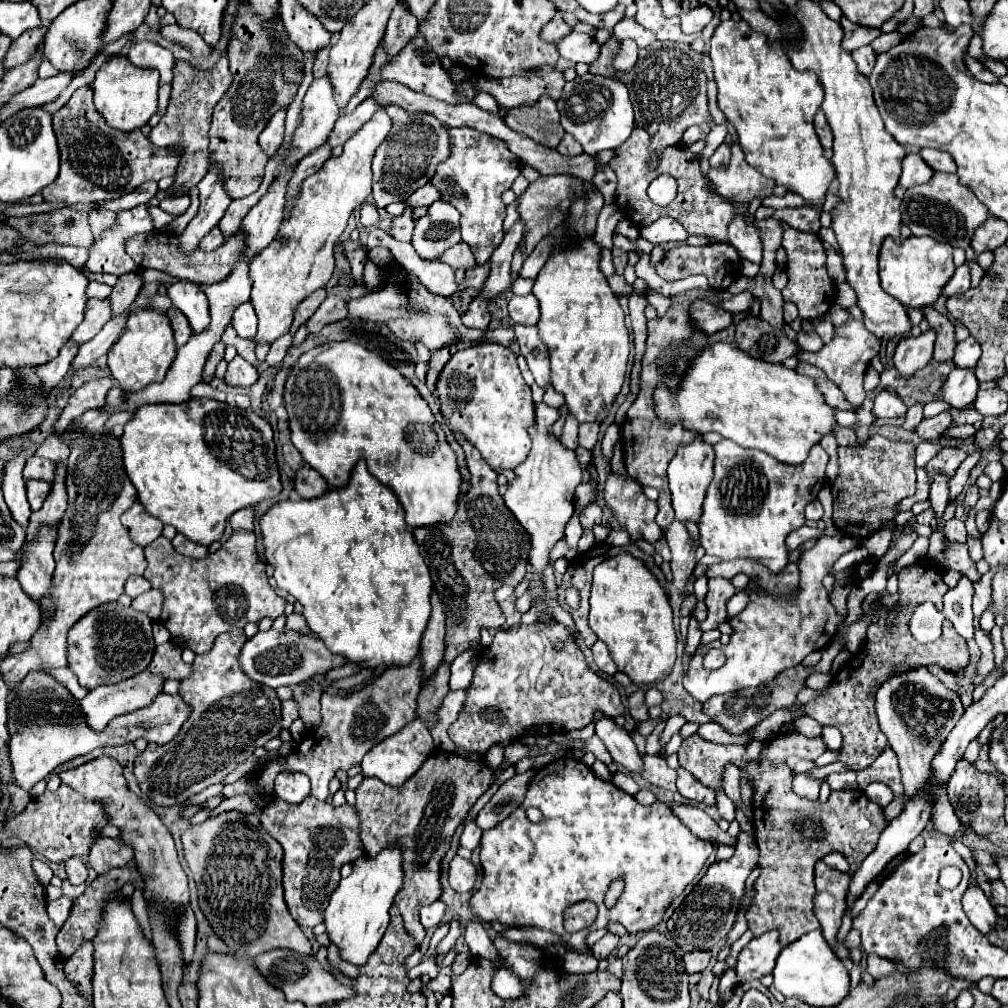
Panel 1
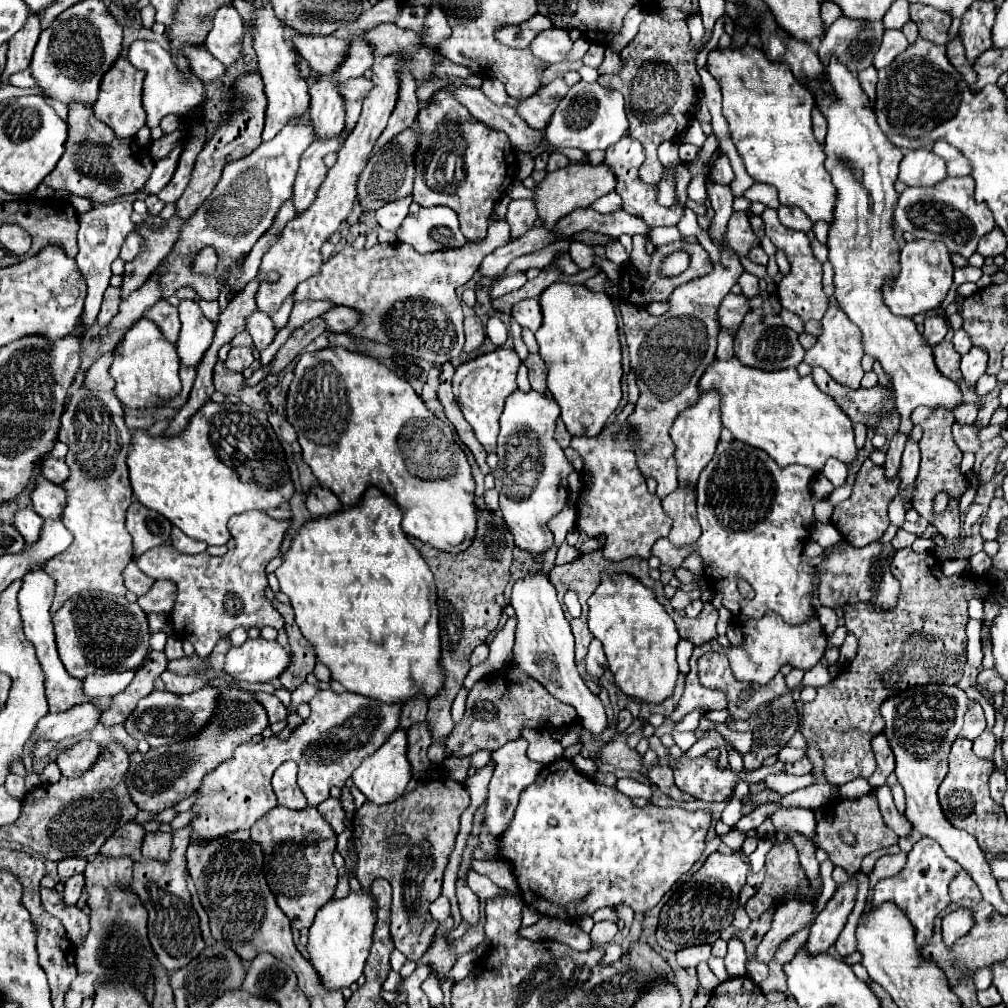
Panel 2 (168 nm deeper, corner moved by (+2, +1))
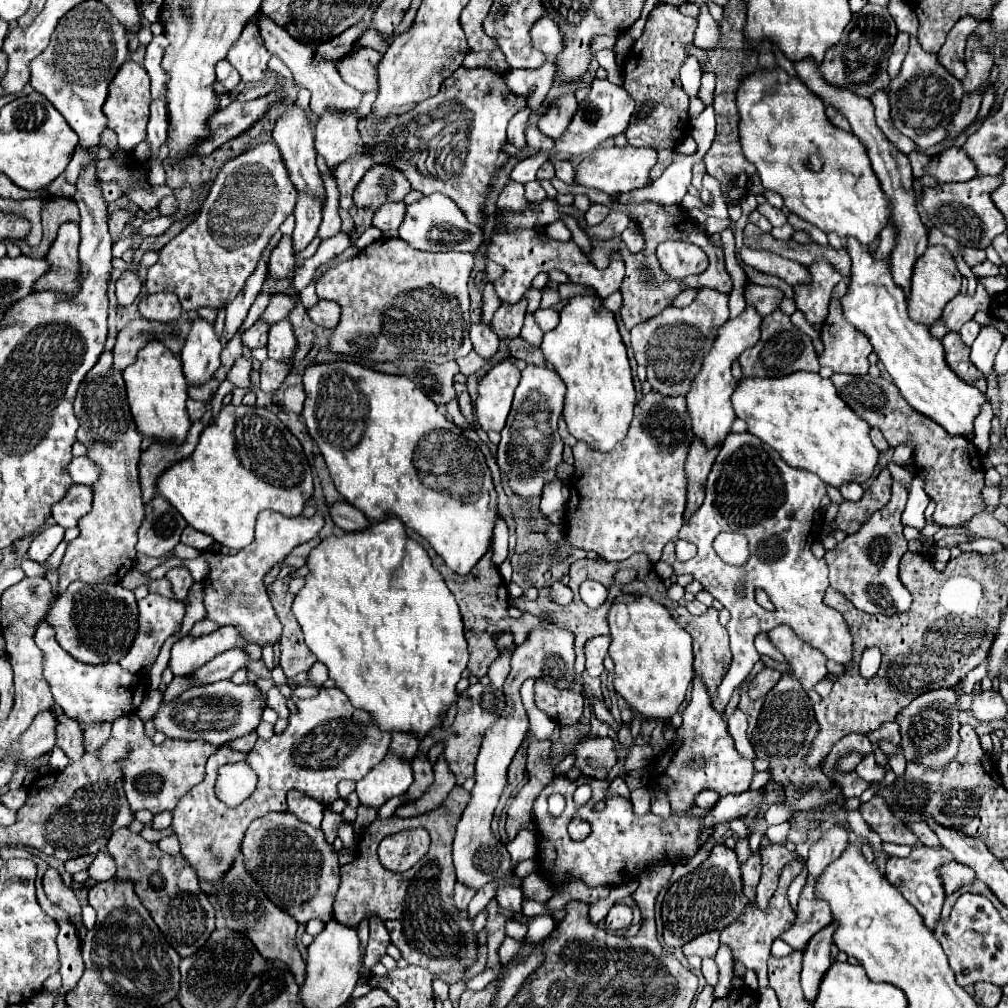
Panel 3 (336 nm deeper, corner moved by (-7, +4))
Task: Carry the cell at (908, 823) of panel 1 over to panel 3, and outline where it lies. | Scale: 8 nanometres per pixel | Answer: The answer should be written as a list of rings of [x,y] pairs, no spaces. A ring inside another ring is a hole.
[[[833,923],[829,927],[825,927],[819,935],[815,935],[811,939],[811,943],[805,947],[805,955],[803,955],[803,971],[801,971],[801,987],[803,987],[803,995],[809,1003],[815,1003],[817,993],[819,993],[819,983],[823,979],[823,975],[829,971],[831,967],[831,957],[829,951],[833,947],[831,935],[833,935]]]

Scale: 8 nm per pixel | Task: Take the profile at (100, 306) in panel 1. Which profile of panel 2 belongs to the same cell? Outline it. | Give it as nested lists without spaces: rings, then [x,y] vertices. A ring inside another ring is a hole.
[[[108,286],[102,298],[102,308],[98,314],[98,324],[106,326],[106,322],[110,322],[110,318],[114,318],[114,314],[118,312],[118,304],[120,304],[120,288],[112,288]]]

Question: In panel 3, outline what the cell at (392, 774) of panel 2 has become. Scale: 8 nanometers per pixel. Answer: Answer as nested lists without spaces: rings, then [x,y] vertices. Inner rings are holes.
[[[393,755],[375,765],[367,777],[357,783],[359,805],[379,809],[387,799],[407,793],[413,783],[413,769],[409,763],[399,763]]]

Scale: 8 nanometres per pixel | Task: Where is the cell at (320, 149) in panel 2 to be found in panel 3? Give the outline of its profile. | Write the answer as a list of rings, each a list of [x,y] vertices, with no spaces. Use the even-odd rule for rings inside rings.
[[[297,195],[295,205],[295,231],[293,231],[293,249],[295,253],[303,251],[317,235],[321,223],[321,203],[311,195]]]

